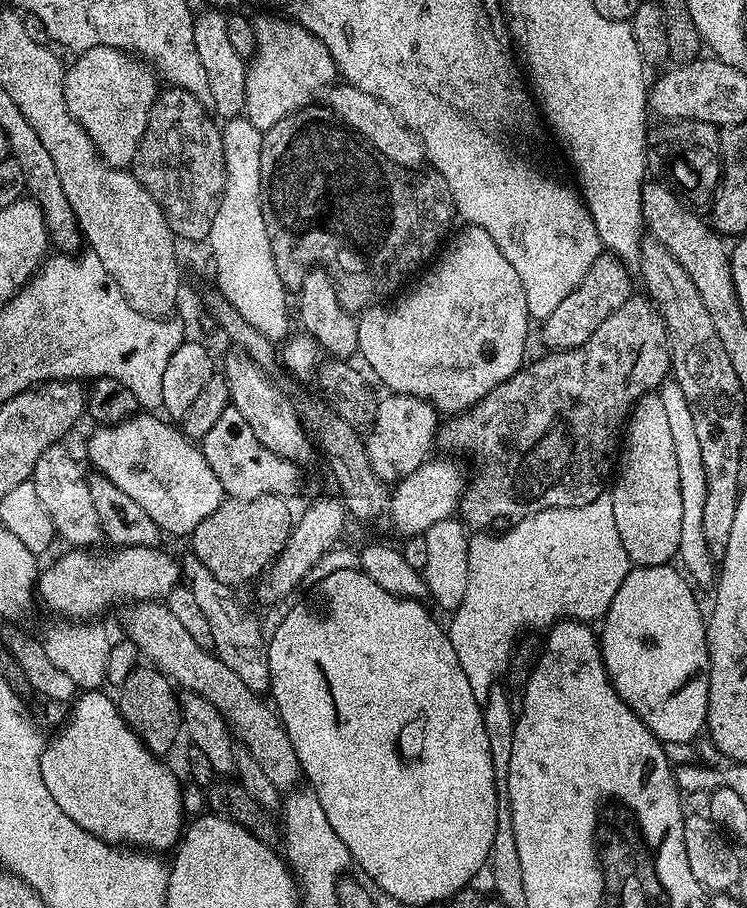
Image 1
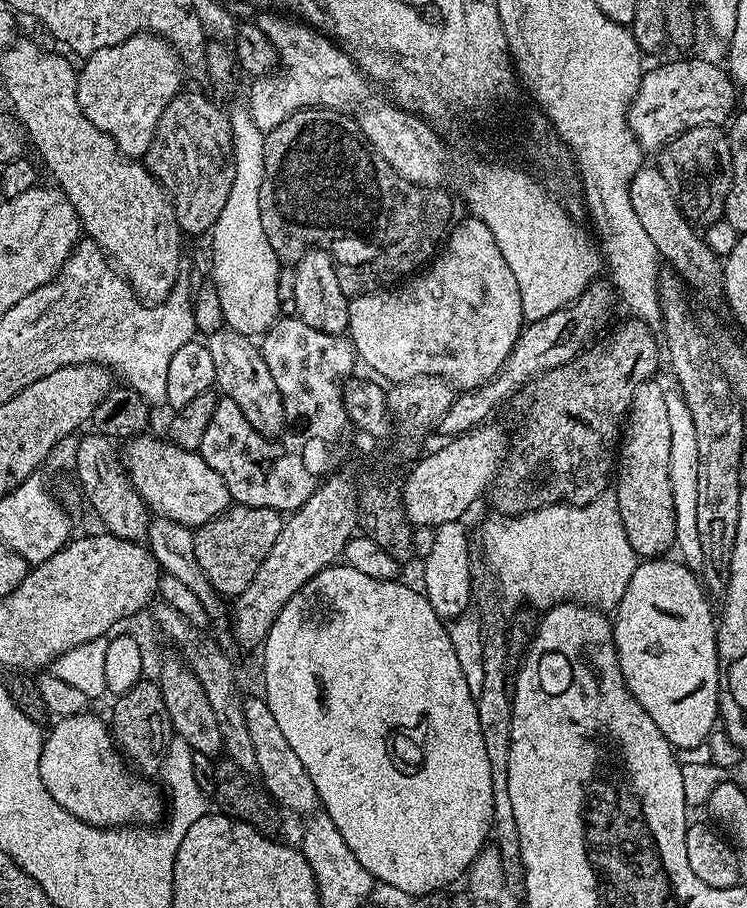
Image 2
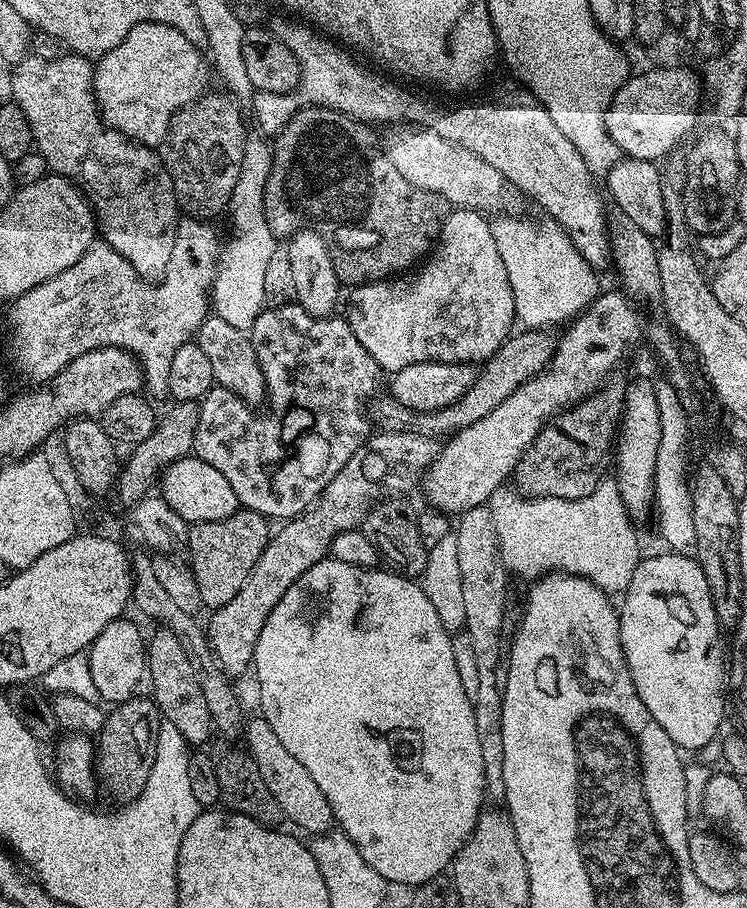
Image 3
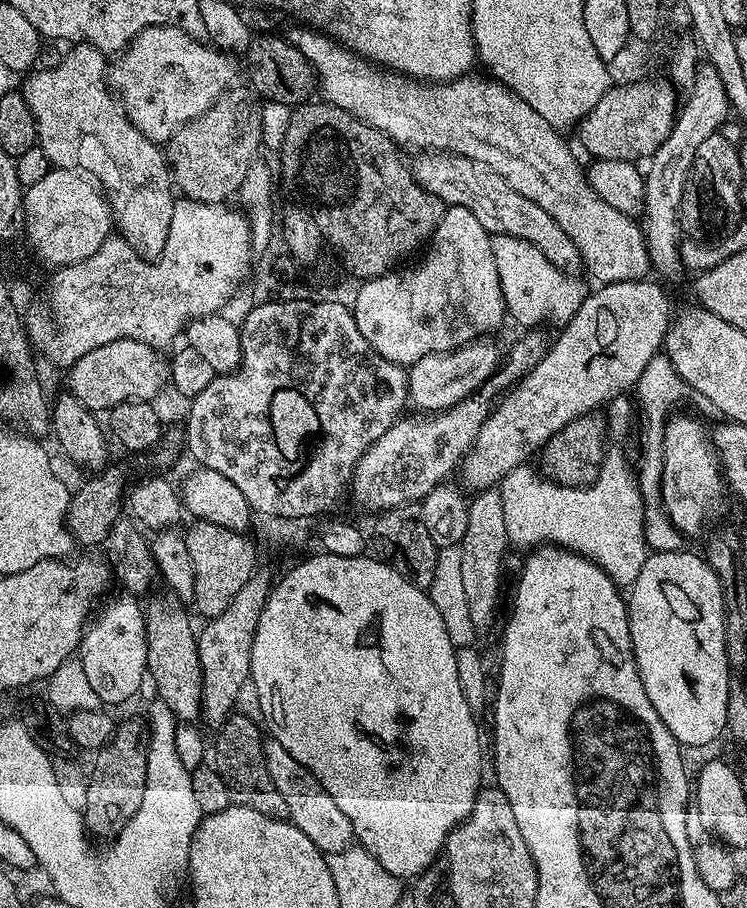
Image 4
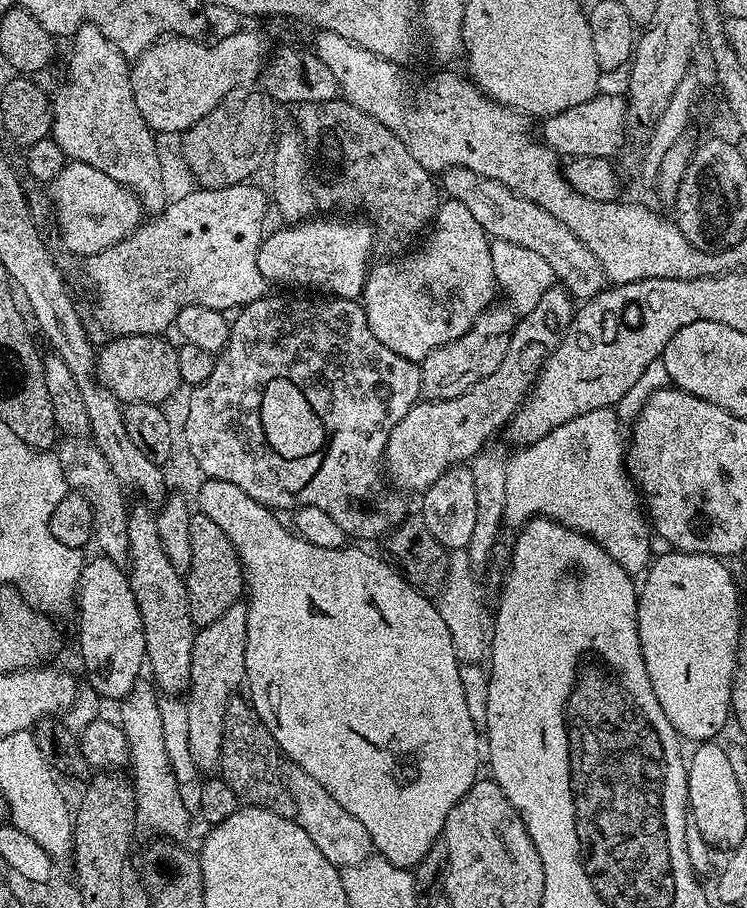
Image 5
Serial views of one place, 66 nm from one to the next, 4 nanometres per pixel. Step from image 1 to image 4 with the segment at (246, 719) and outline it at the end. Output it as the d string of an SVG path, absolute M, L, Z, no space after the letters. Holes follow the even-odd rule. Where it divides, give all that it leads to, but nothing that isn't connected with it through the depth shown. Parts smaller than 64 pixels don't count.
M268 738L264 742L264 761L270 782L274 782L274 790L278 790L278 794L282 794L282 799L286 801L288 819L294 826L298 826L298 830L302 830L302 834L306 834L306 838L310 838L310 842L314 842L314 846L318 846L320 852L331 854L353 847L350 818L338 810L334 798L326 794L314 774L310 774L310 770L306 770L298 758L294 758L279 742Z

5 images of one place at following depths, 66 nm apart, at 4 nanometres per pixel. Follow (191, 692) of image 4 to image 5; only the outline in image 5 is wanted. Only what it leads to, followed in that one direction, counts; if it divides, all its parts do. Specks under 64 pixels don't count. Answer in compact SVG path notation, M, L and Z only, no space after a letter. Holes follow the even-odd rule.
M133 507L128 514L130 530L129 561L126 579L138 602L138 614L142 614L142 626L146 634L146 664L152 668L151 679L164 694L187 693L190 682L190 658L194 650L194 638L198 631L192 622L188 585L185 577L174 566L162 550L162 538L158 538L158 526L153 509Z

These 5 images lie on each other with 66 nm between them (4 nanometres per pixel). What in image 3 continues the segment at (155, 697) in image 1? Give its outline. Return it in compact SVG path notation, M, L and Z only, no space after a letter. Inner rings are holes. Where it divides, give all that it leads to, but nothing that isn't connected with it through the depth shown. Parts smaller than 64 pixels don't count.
M137 694L131 700L115 705L107 713L98 733L100 744L98 740L94 748L95 775L103 791L105 788L114 799L124 800L120 802L131 802L139 798L156 761L156 743L162 717L156 701L144 696Z

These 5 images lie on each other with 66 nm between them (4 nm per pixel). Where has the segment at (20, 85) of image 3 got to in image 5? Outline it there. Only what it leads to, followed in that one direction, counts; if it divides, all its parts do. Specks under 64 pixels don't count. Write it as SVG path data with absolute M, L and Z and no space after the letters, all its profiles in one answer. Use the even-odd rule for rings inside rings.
M83 24L81 28L77 28L70 37L72 43L72 53L68 56L68 84L64 84L57 90L56 96L51 97L52 101L52 131L50 136L58 142L58 146L62 146L65 157L69 161L77 160L83 164L94 166L98 170L102 170L106 174L110 174L110 178L114 178L114 182L118 182L129 192L135 192L137 196L142 198L142 204L145 209L148 208L152 214L163 212L166 203L164 197L164 172L160 169L160 152L156 149L157 133L152 131L152 127L142 118L142 114L136 105L136 95L132 89L132 73L130 71L129 57L123 56L118 50L118 46L114 46L114 42L110 42L110 38L106 38L106 34L102 34L102 30L97 24Z

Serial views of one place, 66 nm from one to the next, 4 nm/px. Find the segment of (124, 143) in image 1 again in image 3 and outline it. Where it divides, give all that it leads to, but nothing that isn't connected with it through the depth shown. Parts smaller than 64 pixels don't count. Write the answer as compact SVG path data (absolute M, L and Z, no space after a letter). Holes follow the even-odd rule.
M147 20L145 24L134 25L118 46L95 61L92 69L92 92L105 123L137 144L145 144L153 150L159 149L177 110L194 103L199 96L205 95L209 87L210 64L205 53L200 51L197 45L189 42L185 32L180 32L171 24L155 24Z

